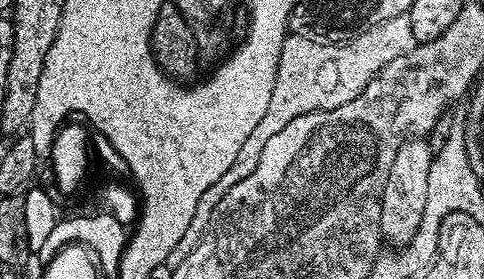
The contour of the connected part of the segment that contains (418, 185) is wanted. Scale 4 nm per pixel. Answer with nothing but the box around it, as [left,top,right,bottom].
[380,136,433,248]

